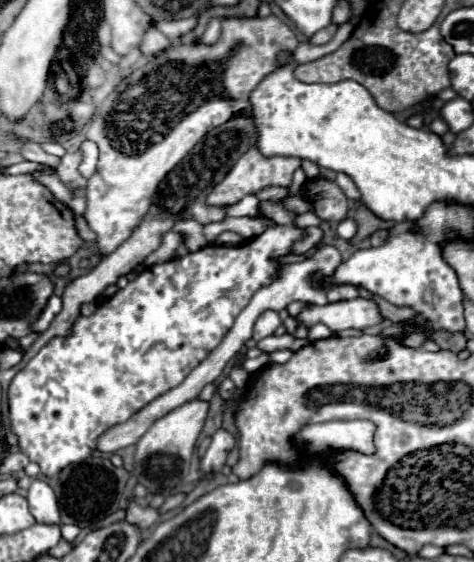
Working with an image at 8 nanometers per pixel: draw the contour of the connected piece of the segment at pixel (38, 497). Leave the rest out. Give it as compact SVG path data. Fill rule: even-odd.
M34 479L30 489L28 489L28 505L30 505L30 513L34 515L34 519L38 523L60 523L58 517L58 501L54 497L52 487L42 481L42 479Z

